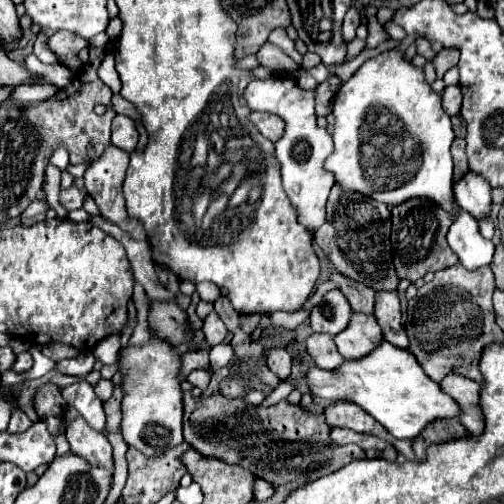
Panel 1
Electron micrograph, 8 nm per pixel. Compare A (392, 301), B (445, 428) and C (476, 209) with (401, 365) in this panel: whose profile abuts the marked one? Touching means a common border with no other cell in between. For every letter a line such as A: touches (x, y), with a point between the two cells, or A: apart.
A: touches (394, 344)
B: touches (433, 420)
C: apart

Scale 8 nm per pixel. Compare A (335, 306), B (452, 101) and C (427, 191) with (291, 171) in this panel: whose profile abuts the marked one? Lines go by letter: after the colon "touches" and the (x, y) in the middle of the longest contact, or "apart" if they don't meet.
A: apart
B: apart
C: touches (328, 157)

